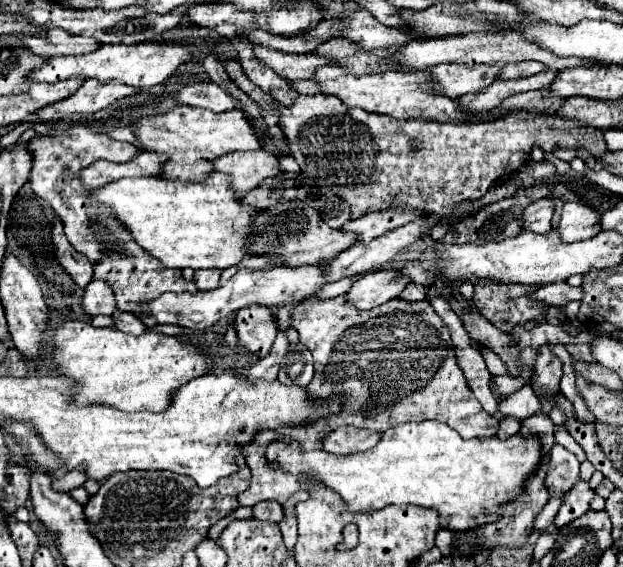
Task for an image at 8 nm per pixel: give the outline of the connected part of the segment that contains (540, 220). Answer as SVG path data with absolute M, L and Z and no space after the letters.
M538 199L530 203L520 217L522 229L534 231L534 233L548 233L552 229L552 215L554 215L554 205L550 199Z

